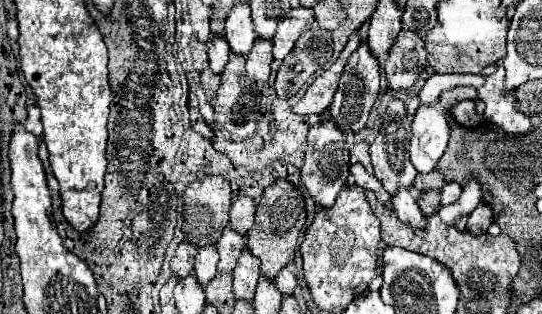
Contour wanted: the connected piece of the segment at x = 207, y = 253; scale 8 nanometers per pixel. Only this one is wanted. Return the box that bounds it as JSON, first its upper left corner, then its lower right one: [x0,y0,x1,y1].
[195,246,219,286]

